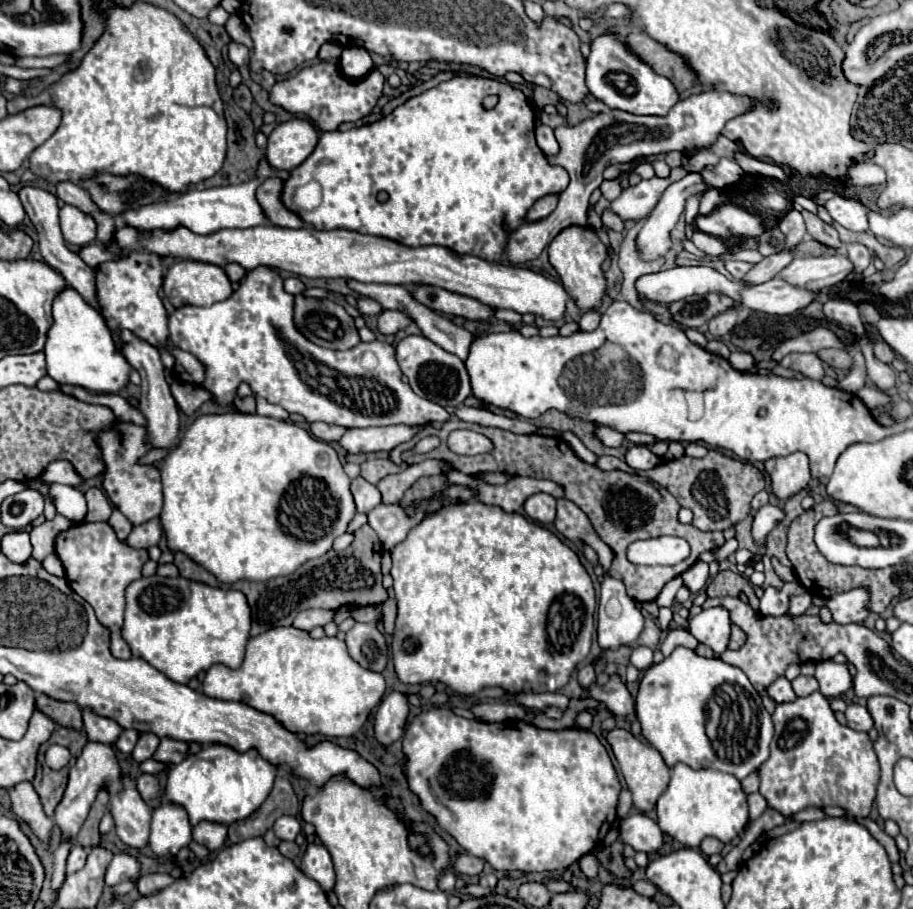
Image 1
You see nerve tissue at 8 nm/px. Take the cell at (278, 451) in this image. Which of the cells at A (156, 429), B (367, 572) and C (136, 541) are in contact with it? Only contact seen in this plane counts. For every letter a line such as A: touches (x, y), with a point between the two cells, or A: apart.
A: touches (178, 441)
B: touches (283, 574)
C: touches (161, 527)

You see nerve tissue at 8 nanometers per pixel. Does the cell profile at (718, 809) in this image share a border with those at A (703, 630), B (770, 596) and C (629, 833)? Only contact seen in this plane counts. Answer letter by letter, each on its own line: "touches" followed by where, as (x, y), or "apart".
A: apart
B: apart
C: touches (660, 826)

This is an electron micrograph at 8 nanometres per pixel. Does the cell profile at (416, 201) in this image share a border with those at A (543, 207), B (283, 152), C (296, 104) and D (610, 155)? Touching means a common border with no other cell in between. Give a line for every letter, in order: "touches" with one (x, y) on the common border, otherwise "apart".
A: touches (536, 200)
B: touches (308, 155)
C: touches (328, 130)
D: touches (564, 170)

